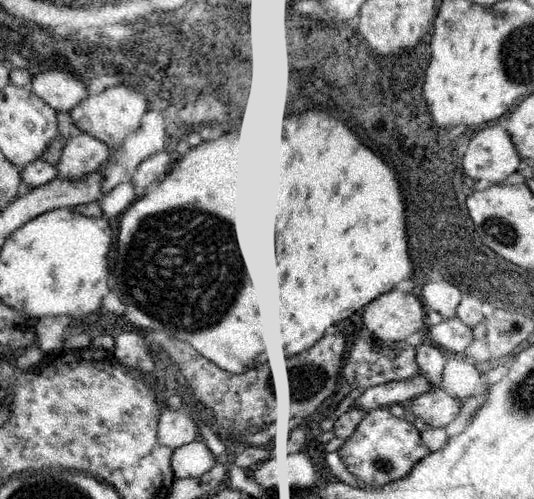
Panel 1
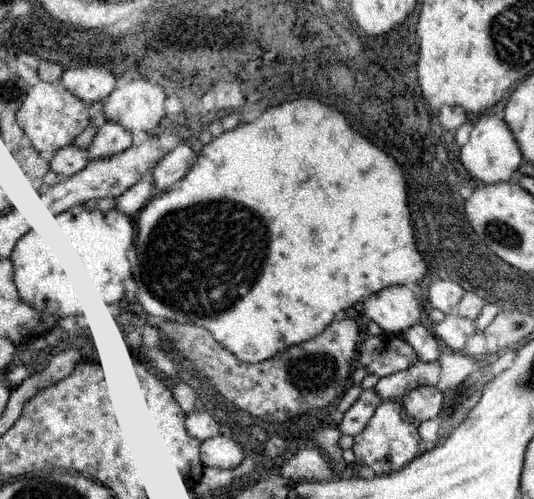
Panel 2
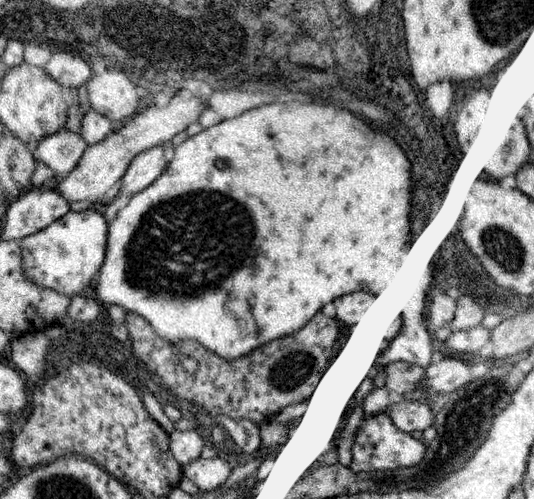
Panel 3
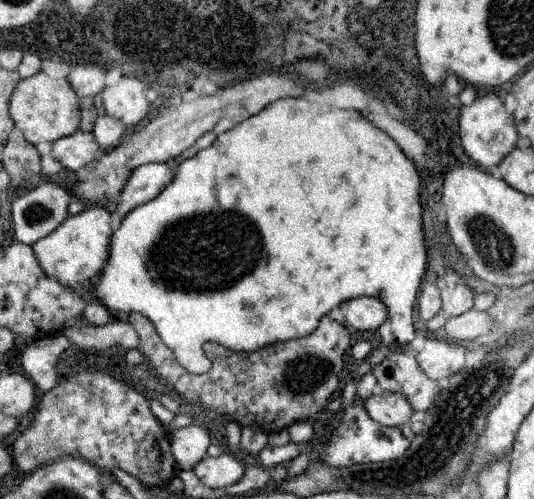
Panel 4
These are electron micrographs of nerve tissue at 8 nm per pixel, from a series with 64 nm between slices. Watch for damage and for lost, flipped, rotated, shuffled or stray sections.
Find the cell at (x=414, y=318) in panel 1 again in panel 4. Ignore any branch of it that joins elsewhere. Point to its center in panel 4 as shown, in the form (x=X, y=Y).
(x=366, y=313)

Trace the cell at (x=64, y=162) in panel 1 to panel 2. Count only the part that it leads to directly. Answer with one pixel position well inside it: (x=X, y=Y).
(x=113, y=139)

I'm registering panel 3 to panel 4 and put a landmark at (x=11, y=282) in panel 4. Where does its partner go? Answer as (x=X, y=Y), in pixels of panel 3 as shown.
(x=0, y=279)

